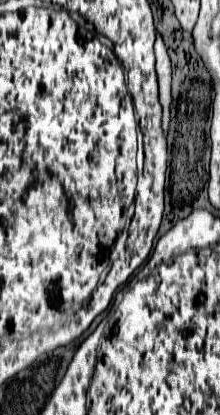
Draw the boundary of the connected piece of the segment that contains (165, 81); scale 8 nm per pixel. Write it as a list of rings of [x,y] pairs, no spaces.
[[[157,32],[157,40],[155,40],[155,70],[157,70],[157,80],[159,80],[159,102],[163,108],[163,118],[161,118],[161,128],[163,134],[167,138],[169,134],[169,124],[171,124],[171,60],[165,48],[165,42],[161,38],[161,34]]]

